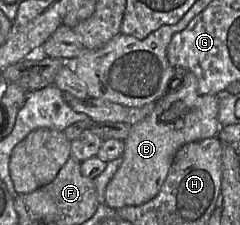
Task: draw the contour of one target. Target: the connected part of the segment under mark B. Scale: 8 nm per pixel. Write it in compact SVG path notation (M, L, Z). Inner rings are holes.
M192 72L184 75L179 89L168 92L156 101L154 110L142 121L131 125L125 139L123 162L105 189L105 204L113 209L140 206L159 193L176 152L183 145L216 137L221 128L218 121L218 95L201 95Z

